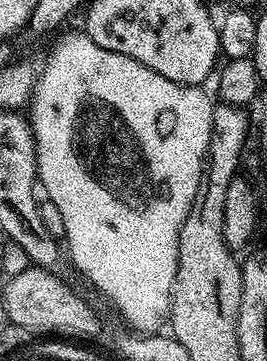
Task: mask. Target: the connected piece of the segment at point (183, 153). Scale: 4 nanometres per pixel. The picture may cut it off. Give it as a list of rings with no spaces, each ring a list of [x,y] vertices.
[[[84,32],[78,34],[62,33],[53,51],[49,54],[45,66],[40,67],[37,84],[33,89],[33,97],[27,107],[27,121],[33,127],[33,139],[37,145],[37,176],[40,189],[45,189],[44,197],[53,201],[63,216],[64,245],[67,247],[67,258],[81,269],[81,274],[97,290],[102,290],[113,301],[114,306],[134,326],[141,336],[156,334],[169,321],[169,305],[171,292],[177,275],[179,260],[179,232],[191,212],[195,196],[201,187],[205,173],[205,164],[209,156],[209,145],[213,135],[214,99],[201,86],[184,86],[175,84],[175,80],[167,80],[167,76],[159,76],[159,72],[151,72],[139,60],[131,60],[131,56],[119,56],[119,52],[107,52],[107,48],[99,48],[95,40],[91,40]]]

